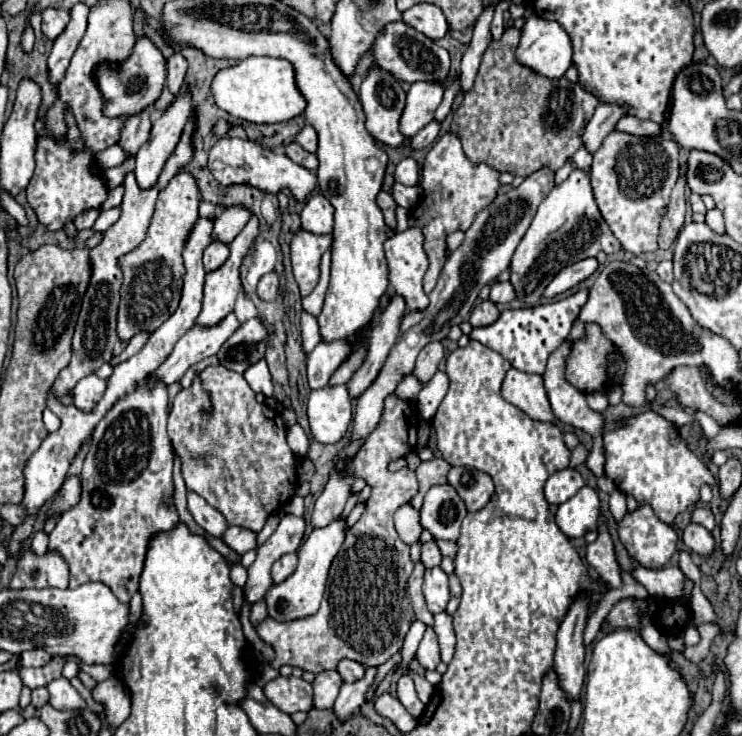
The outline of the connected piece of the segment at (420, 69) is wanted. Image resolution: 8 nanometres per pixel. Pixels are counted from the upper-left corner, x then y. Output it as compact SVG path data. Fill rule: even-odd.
M393 21L385 25L385 29L377 35L377 41L373 41L371 53L373 53L373 63L377 67L385 69L387 73L393 73L393 77L405 83L415 83L415 81L445 83L449 75L449 63L451 63L449 53L429 37L419 33L417 29L413 29L411 25L405 25L403 21Z

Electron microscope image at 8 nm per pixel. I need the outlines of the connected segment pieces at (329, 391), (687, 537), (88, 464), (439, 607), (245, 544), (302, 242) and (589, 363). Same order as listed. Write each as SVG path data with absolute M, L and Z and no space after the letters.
M327 385L311 391L307 401L309 427L315 441L327 445L337 443L351 421L351 399L345 385Z
M689 523L683 529L683 543L693 553L697 553L701 557L709 557L715 551L715 539L713 539L713 535L703 525L697 525L697 523Z
M149 375L149 377L145 377L145 381L137 383L133 393L117 399L113 403L113 407L109 409L109 413L105 413L105 417L97 423L97 427L93 431L89 451L87 451L87 457L85 457L85 463L83 463L83 471L81 471L81 499L73 509L67 509L63 513L61 521L49 533L49 549L57 549L65 557L65 561L69 563L69 569L71 569L69 587L79 587L79 585L89 583L89 581L101 581L101 583L105 583L113 589L113 593L117 595L119 601L129 603L133 593L137 593L137 589L139 589L139 577L141 577L141 571L143 571L143 563L145 563L145 555L147 555L151 537L161 533L161 531L169 531L169 529L177 527L179 517L177 517L177 509L175 509L175 501L173 501L173 477L171 477L171 473L173 473L173 447L171 447L171 441L169 441L169 435L167 435L167 413L169 413L167 385L163 381L157 381L153 375Z
M433 567L433 569L425 571L423 595L425 595L427 607L433 615L445 611L447 601L449 601L449 583L447 583L447 575L441 571L441 567Z
M229 525L229 529L223 533L221 539L225 545L229 545L233 551L237 551L241 555L245 551L257 547L257 535L253 531L247 531L247 529L241 529L235 525Z
M299 229L291 239L291 267L301 295L309 295L319 281L321 255L331 247L333 235L315 235Z
M597 323L585 325L585 337L571 343L571 353L565 361L565 379L581 393L609 389L609 355L615 345L601 333Z

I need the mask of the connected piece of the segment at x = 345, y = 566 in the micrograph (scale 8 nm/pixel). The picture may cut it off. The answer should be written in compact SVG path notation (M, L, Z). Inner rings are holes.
M389 395L377 429L365 437L361 449L351 457L351 461L337 463L339 473L351 473L353 477L365 479L371 487L371 495L361 519L349 529L343 549L339 549L337 559L329 569L327 591L319 611L291 623L273 623L273 619L267 617L255 627L261 641L271 645L275 651L273 661L269 661L271 667L279 669L283 665L291 665L303 671L321 673L335 669L341 659L379 667L401 649L415 619L407 595L407 579L413 571L413 563L409 559L409 545L399 539L393 527L393 513L401 505L409 503L417 493L417 479L409 469L399 469L395 473L387 471L387 463L401 459L415 449L417 423L413 405Z

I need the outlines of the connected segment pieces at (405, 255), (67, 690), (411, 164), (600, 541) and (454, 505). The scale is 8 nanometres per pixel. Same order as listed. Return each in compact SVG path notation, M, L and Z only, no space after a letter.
M407 229L403 233L395 233L391 239L385 241L385 259L389 265L389 283L397 295L405 299L407 309L413 311L425 311L429 305L429 297L423 291L423 275L427 271L427 257L423 251L423 235L419 229Z
M65 677L51 681L47 685L47 691L51 695L49 703L55 709L83 709L85 707L85 701L81 699L81 695L75 691L75 687Z
M411 157L403 159L395 167L395 181L403 183L403 185L417 185L419 183L419 169L417 169L417 163Z
M599 519L599 537L591 545L587 545L587 561L589 565L609 583L609 587L621 587L621 573L619 573L619 563L615 559L615 549L613 541L609 537L609 531L605 527L605 519Z
M435 485L425 493L423 507L419 509L421 527L435 539L457 541L459 527L467 515L465 503L451 485Z

